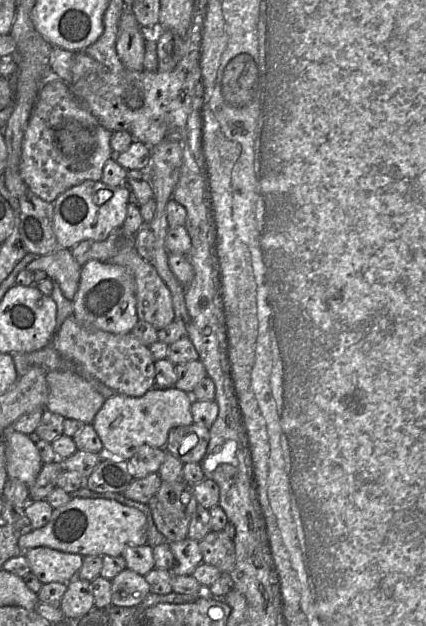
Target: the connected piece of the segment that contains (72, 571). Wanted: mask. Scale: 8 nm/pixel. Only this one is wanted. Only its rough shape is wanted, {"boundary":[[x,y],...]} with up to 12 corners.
{"boundary":[[49,547],[25,552],[43,584],[68,584],[83,557]]}

